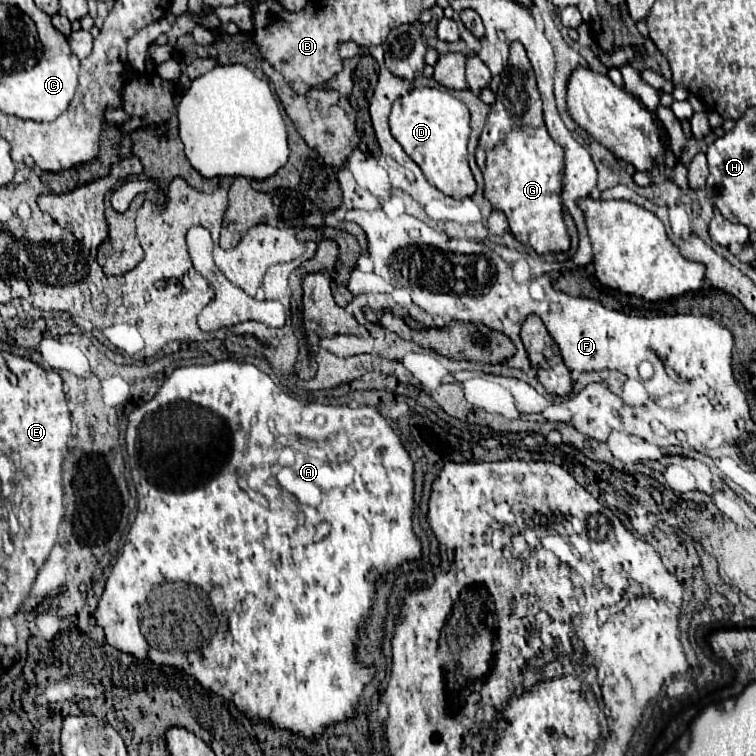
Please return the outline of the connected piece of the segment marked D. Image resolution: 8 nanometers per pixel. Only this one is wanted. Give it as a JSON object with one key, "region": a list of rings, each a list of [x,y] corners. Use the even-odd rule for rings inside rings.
{"region":[[[416,88],[416,90],[408,92],[406,96],[402,96],[400,100],[396,100],[392,104],[390,130],[392,130],[392,136],[402,144],[404,152],[420,166],[426,180],[432,186],[436,186],[442,194],[462,200],[462,198],[472,196],[476,192],[476,180],[470,172],[468,150],[466,150],[468,136],[470,136],[470,112],[460,100],[454,98],[452,92],[438,88]]]}

